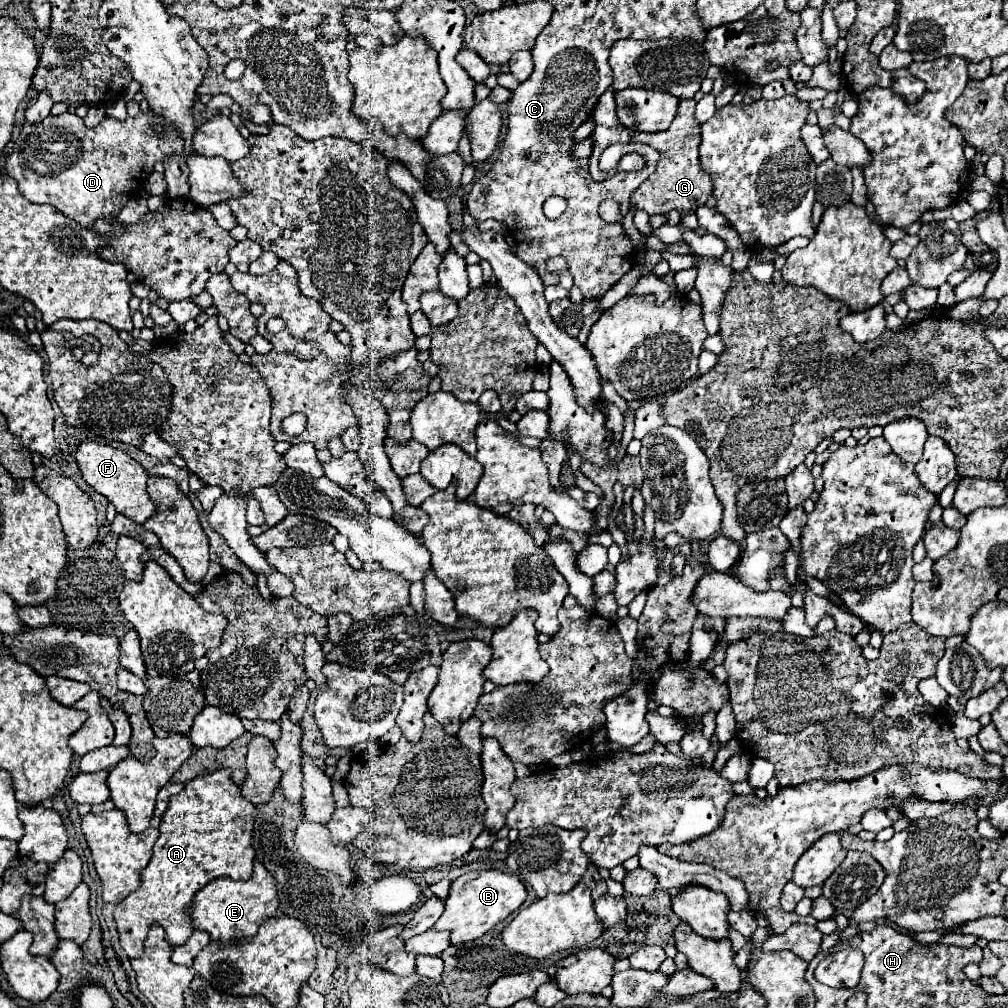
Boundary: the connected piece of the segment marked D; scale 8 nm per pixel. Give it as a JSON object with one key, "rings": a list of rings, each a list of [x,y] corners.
{"rings":[[[154,110],[126,120],[106,116],[94,128],[88,128],[80,116],[64,112],[60,116],[50,114],[38,124],[22,126],[20,136],[14,142],[14,150],[6,160],[6,174],[18,182],[18,190],[26,200],[34,204],[50,204],[68,218],[76,220],[80,226],[92,230],[96,220],[116,218],[120,210],[144,190],[146,178],[154,172],[154,164],[174,154],[184,154],[184,138],[172,122],[166,122],[166,118]]]}

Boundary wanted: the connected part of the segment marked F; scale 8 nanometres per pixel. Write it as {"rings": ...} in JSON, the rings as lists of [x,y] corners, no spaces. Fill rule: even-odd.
{"rings":[[[82,442],[76,452],[76,462],[80,466],[82,478],[100,494],[104,494],[118,510],[118,514],[128,516],[130,520],[144,524],[154,512],[156,506],[146,494],[146,480],[148,472],[138,464],[134,458],[130,458],[126,452],[120,448],[112,448],[108,444],[98,444],[98,442]]]}

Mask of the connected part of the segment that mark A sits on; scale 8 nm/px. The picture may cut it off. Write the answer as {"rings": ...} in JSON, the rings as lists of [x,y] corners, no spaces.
{"rings":[[[228,768],[190,780],[180,794],[170,798],[170,806],[158,828],[160,836],[154,844],[152,860],[142,870],[142,884],[114,910],[120,944],[130,958],[140,956],[152,924],[160,924],[166,930],[166,940],[172,946],[184,944],[194,932],[188,908],[204,884],[220,876],[232,880],[248,880],[252,876],[254,818],[254,804],[242,798],[240,788],[230,780]]]}

